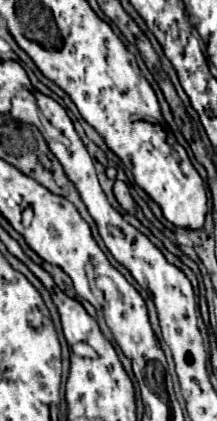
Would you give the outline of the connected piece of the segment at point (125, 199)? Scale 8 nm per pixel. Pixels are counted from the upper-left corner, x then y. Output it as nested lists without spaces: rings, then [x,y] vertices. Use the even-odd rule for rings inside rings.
[[[124,181],[114,183],[114,195],[116,195],[122,209],[126,209],[132,215],[135,214],[137,206],[134,199],[132,199],[132,195],[130,195],[130,191],[128,191],[128,185]]]

